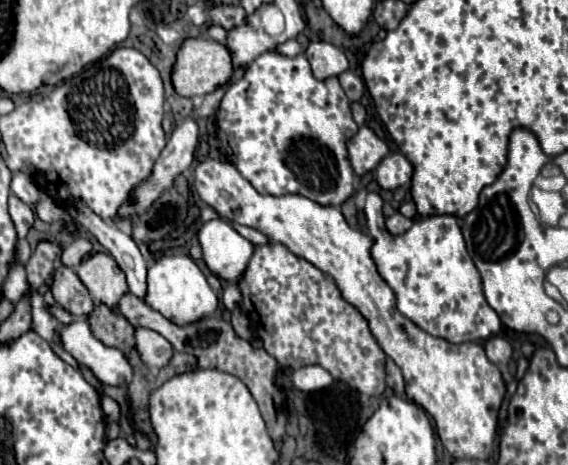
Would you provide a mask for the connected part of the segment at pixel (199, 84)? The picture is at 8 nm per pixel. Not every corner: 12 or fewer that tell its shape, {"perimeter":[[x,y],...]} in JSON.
{"perimeter":[[187,39],[173,69],[175,91],[203,97],[235,73],[229,49]]}

